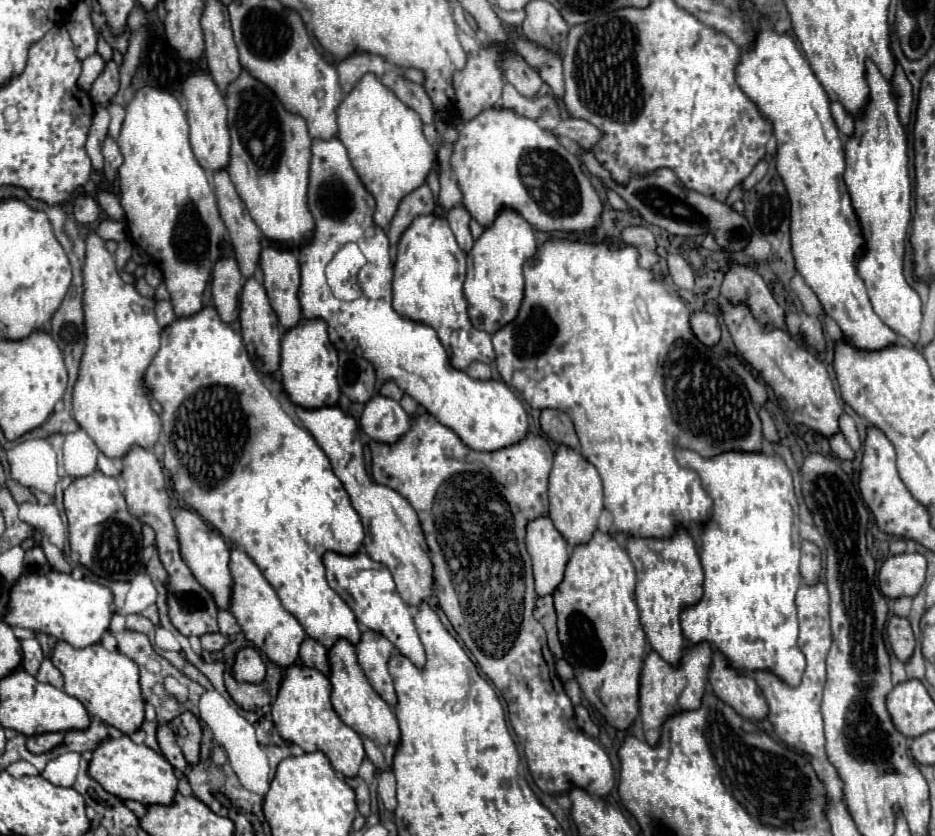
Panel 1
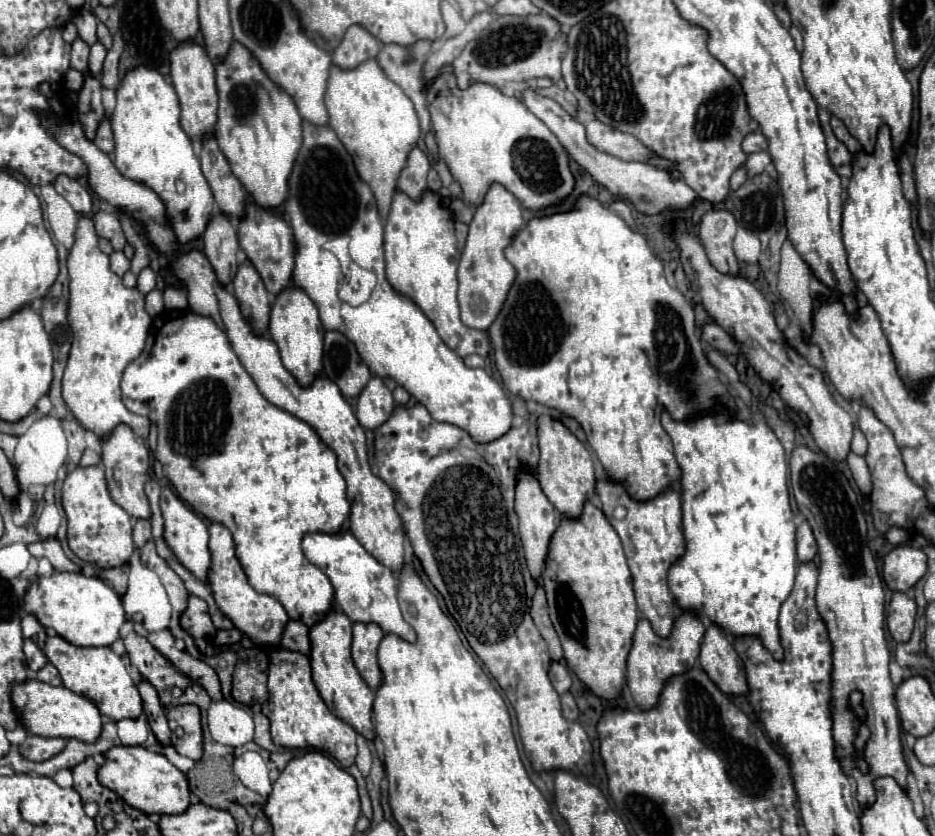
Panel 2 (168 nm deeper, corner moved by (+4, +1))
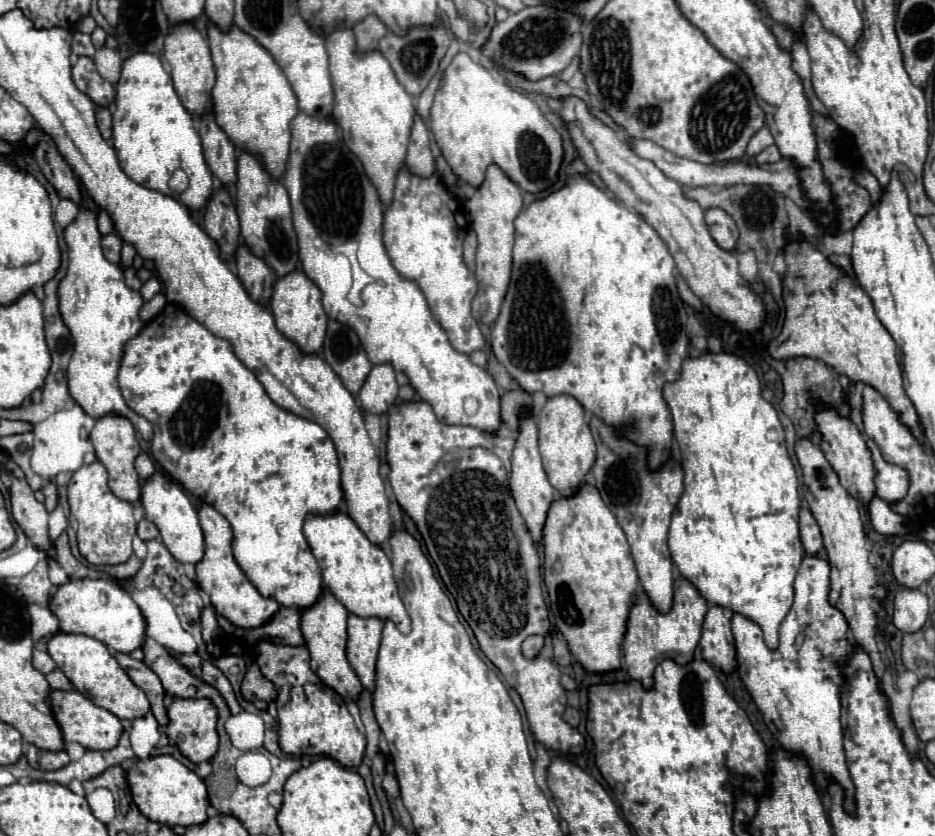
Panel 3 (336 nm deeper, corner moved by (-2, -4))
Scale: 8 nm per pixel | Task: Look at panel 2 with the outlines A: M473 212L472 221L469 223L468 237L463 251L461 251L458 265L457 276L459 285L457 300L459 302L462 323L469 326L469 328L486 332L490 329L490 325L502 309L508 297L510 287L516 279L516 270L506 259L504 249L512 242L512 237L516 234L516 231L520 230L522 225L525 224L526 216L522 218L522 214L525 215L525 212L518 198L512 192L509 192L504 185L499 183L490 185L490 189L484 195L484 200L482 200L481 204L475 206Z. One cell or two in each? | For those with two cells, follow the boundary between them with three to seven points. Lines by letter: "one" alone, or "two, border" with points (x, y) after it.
A: one

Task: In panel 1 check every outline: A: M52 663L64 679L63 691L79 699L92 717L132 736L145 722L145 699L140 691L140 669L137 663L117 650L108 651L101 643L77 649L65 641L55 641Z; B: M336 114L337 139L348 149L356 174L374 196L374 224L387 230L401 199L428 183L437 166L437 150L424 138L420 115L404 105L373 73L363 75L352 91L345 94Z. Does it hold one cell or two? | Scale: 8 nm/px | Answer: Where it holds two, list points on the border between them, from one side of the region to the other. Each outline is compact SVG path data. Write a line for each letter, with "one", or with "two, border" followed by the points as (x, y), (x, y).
A: one
B: one

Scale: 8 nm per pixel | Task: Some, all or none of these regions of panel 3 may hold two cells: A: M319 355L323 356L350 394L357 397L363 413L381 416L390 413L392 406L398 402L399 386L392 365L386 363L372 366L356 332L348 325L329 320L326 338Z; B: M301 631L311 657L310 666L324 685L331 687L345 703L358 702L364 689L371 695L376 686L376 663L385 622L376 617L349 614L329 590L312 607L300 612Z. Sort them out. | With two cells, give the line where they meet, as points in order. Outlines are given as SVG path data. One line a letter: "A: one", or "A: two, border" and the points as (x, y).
A: two, border (372, 366), (358, 391), (357, 398)
B: two, border (349, 614), (346, 626), (347, 643), (345, 655), (364, 688)

